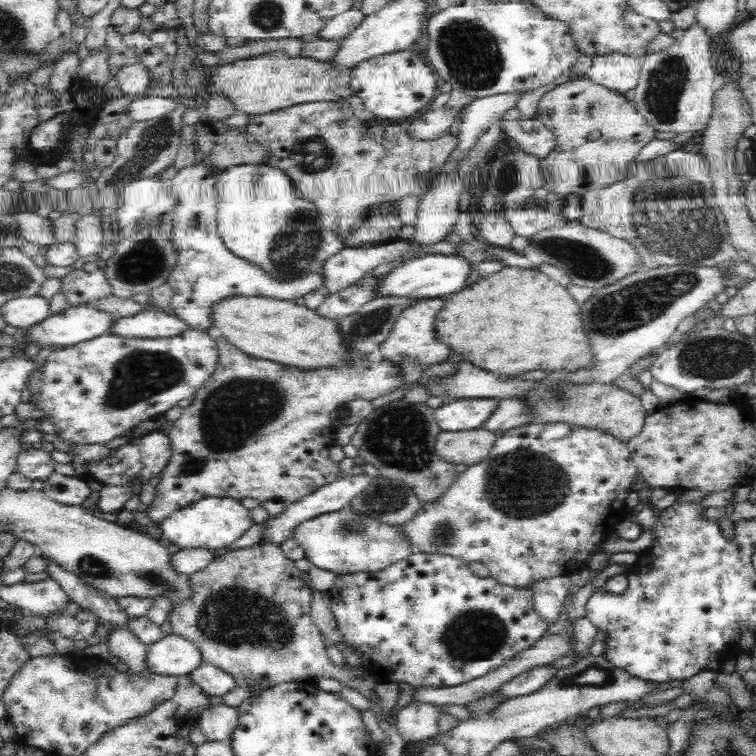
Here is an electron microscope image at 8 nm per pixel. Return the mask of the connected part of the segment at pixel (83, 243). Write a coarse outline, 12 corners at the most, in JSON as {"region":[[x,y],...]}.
{"region":[[81,216],[72,242],[82,257],[104,245],[102,220]]}

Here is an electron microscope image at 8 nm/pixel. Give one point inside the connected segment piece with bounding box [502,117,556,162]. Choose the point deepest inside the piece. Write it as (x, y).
(531, 134)

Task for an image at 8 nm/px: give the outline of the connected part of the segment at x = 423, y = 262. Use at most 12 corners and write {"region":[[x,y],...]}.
{"region":[[422,254],[395,266],[379,296],[443,298],[466,288],[461,255]]}

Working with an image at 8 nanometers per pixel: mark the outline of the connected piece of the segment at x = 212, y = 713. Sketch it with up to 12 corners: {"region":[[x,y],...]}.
{"region":[[212,705],[199,718],[210,742],[230,739],[237,707]]}

